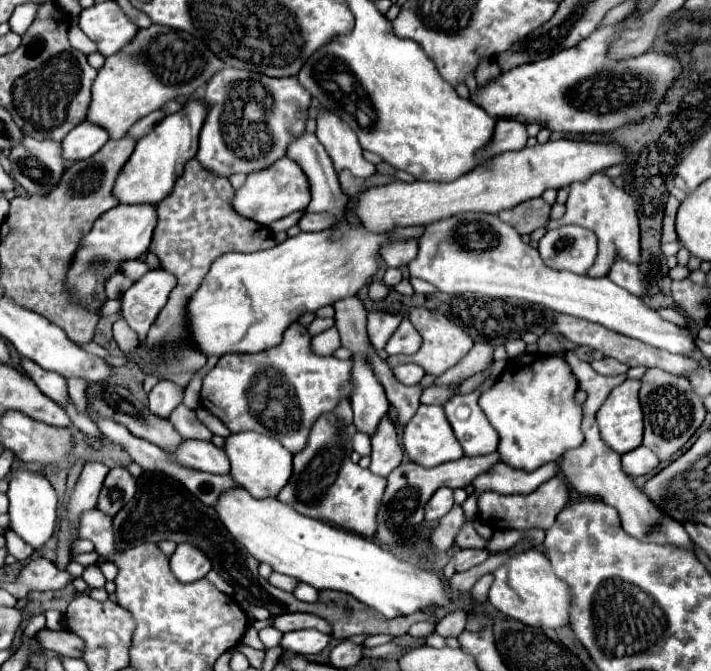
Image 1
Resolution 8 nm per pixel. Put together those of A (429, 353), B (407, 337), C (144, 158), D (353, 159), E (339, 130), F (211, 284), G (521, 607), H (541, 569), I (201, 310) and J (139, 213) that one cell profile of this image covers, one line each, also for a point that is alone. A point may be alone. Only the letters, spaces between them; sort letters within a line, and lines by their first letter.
A
B
C
D E
F I
G H
J

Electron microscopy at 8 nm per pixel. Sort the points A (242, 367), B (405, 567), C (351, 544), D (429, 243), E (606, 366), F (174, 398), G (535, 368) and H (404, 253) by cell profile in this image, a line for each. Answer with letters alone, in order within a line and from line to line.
A
B C
D
E
F
G
H

